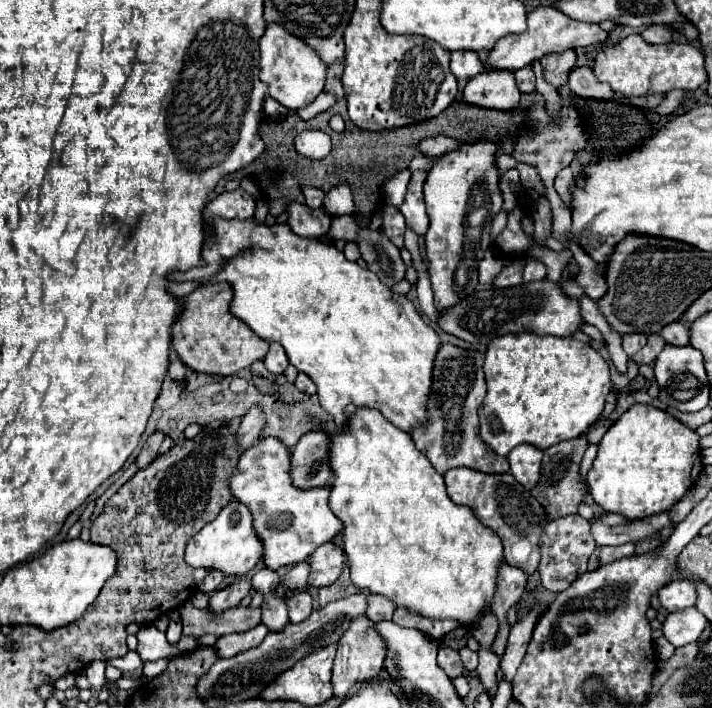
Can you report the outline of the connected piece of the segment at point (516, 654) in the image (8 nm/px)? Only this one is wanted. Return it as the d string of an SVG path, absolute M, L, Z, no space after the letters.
M536 604L522 620L518 620L512 630L510 630L510 636L508 636L508 644L506 644L506 652L502 654L500 658L500 672L504 676L504 680L512 682L524 654L526 654L526 646L530 642L530 636L532 636L532 630L534 630L534 624L540 616L540 612L544 612L544 604Z

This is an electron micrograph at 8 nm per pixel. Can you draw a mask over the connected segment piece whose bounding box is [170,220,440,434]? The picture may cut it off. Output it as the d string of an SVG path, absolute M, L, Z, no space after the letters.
M216 220L214 230L216 236L208 238L204 244L202 258L206 260L206 266L172 274L172 280L230 282L234 288L232 314L242 318L260 338L284 346L290 364L312 378L322 408L334 418L340 430L346 430L348 426L346 420L350 418L344 412L350 404L356 408L376 408L410 434L414 428L426 424L426 406L432 396L432 368L440 338L422 320L406 296L394 294L378 280L378 276L374 276L374 272L346 260L346 256L330 242L322 238L300 238L286 224L264 226L254 220Z

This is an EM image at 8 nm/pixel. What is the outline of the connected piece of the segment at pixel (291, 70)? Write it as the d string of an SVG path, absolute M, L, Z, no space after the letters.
M268 24L266 34L260 40L260 78L268 84L268 94L274 100L290 110L298 110L312 104L314 98L324 90L326 66L314 50L302 44L302 40L290 36L284 32L284 28L278 28L278 24Z

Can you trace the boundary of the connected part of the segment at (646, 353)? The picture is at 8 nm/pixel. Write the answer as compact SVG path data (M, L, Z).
M650 334L648 344L632 360L638 362L638 364L650 364L650 362L656 360L656 356L662 352L664 346L666 346L666 342L664 342L664 338L660 334Z

